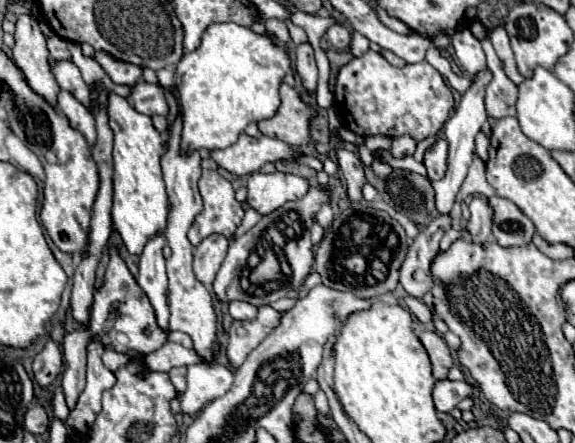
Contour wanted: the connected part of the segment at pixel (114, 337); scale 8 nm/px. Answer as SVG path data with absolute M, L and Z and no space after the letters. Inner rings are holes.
M110 249L110 263L104 275L104 283L93 296L93 303L90 309L90 320L87 325L82 325L70 333L64 333L62 341L62 353L66 361L66 369L62 375L62 387L66 393L66 403L72 409L80 391L86 383L86 358L87 344L91 340L98 340L104 349L114 349L118 353L126 353L130 349L148 355L158 351L164 343L168 343L168 335L154 325L154 307L150 301L146 301L146 293L138 289L136 279L128 271L126 263L120 259L116 249Z

